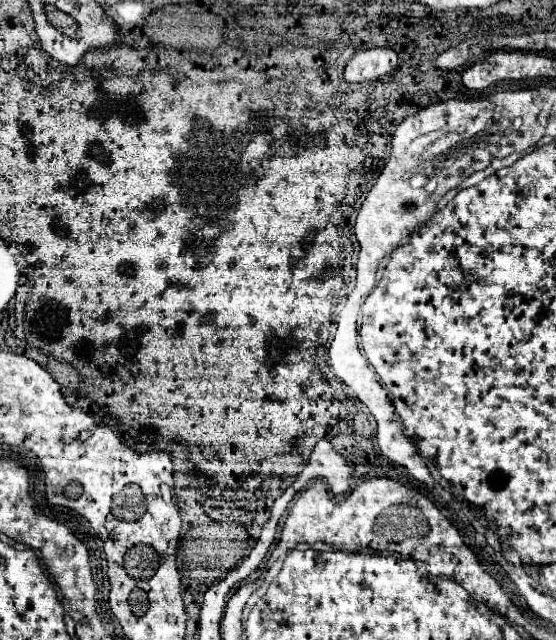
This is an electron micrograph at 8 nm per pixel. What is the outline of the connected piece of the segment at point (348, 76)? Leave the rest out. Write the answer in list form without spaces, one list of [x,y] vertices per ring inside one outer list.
[[[374,47],[368,51],[358,51],[344,69],[344,79],[348,83],[376,81],[388,75],[398,65],[398,55],[390,47]]]

